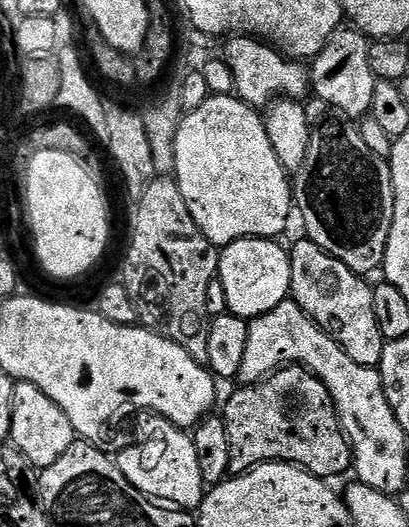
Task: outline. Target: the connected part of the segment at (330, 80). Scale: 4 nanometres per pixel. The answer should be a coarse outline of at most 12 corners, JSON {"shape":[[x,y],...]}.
{"shape":[[341,27],[309,65],[336,114],[362,119],[377,78],[368,38]]}

